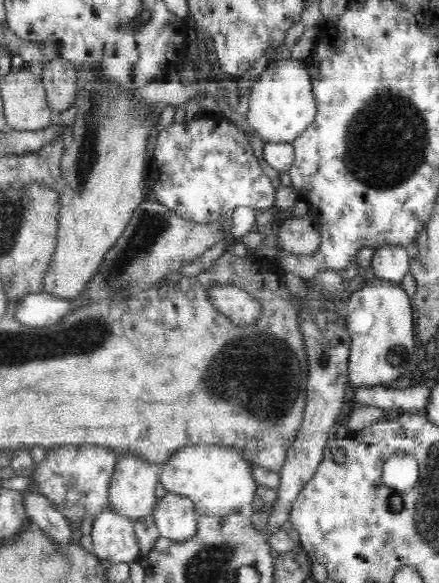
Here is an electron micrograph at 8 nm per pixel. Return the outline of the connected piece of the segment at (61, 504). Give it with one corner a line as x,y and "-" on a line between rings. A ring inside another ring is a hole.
79,444
50,447
45,459
36,463
36,472
30,477
35,483
27,491
39,492
39,494
51,499
57,512
61,512
65,516
67,524
80,524
85,515
95,517
99,512
102,512
105,502
109,501
109,485
115,472
117,459
119,458
116,450
102,445

